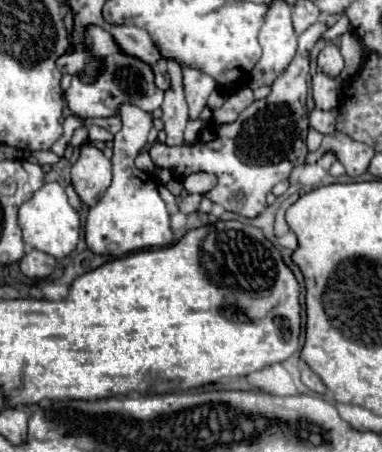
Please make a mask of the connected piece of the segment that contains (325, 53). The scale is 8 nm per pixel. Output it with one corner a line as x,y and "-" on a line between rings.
327,43
325,49
317,57
317,65
325,75
337,77
343,71
343,57
339,53
339,47
333,43

